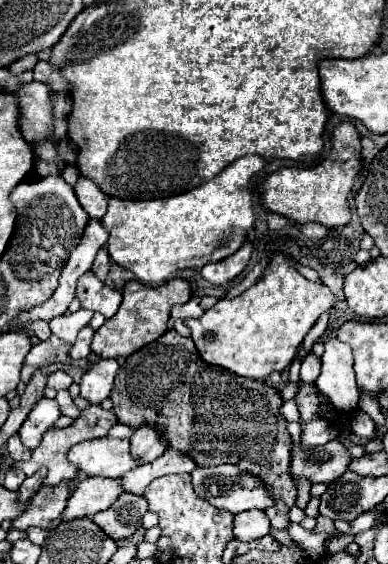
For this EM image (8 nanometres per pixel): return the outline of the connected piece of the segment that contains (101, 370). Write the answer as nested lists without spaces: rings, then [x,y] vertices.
[[[98,360],[84,372],[80,380],[80,396],[84,396],[90,404],[100,404],[104,398],[108,398],[118,368],[120,366],[116,360]]]

